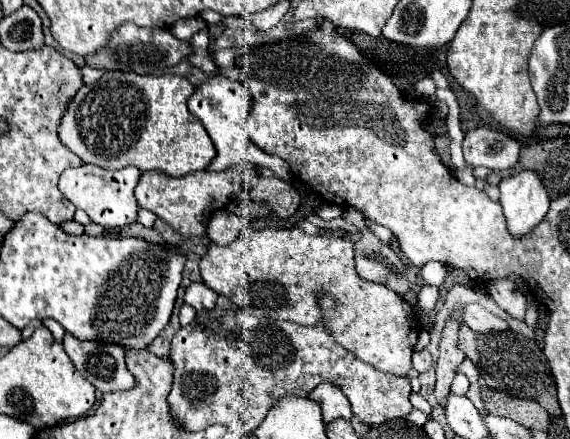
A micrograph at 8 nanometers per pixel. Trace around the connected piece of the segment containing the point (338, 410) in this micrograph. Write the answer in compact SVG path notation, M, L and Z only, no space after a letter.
M323 382L323 384L315 386L315 390L311 390L309 398L321 404L325 422L331 422L335 418L343 418L343 420L353 418L351 404L347 402L345 394L337 386L331 386L331 382Z

